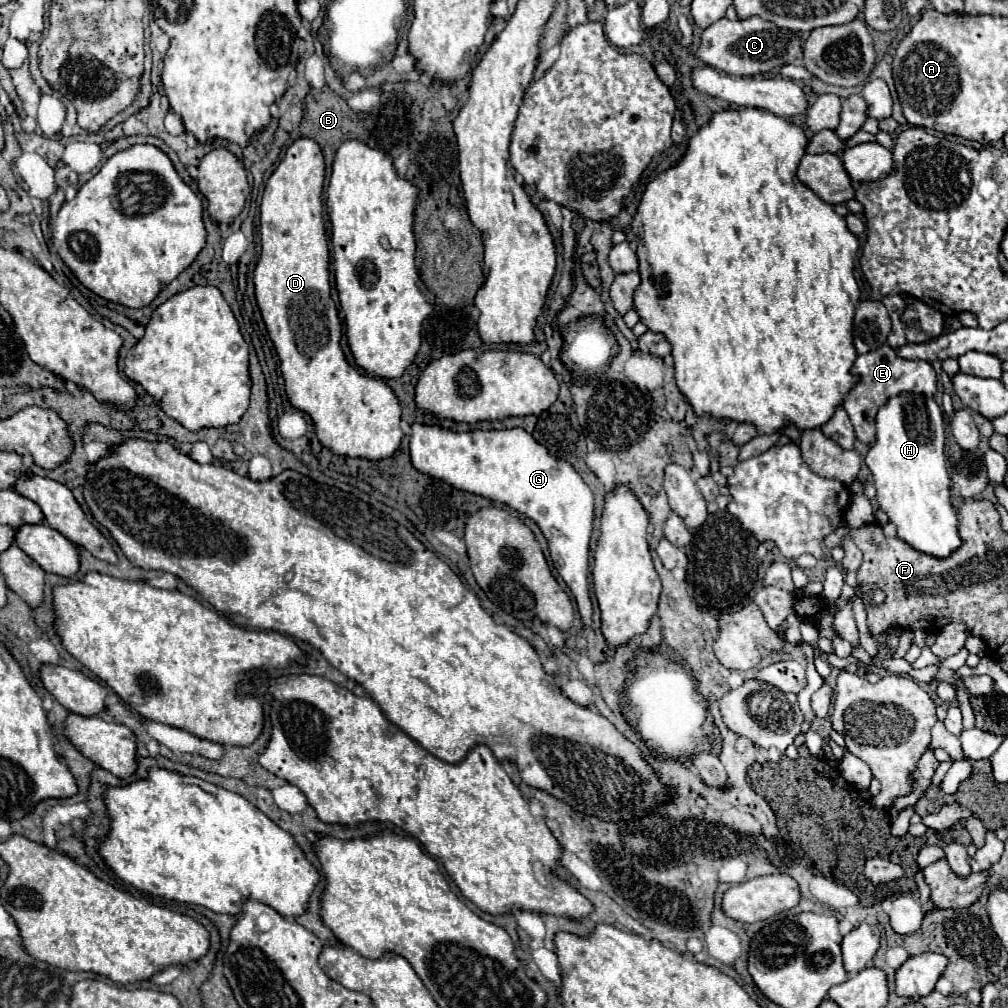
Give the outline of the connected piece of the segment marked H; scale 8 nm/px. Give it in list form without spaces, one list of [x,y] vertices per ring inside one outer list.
[[[900,394],[890,398],[876,416],[876,442],[866,464],[874,476],[880,510],[896,526],[896,536],[920,554],[948,558],[960,548],[958,516],[950,502],[950,474],[944,454],[944,414],[926,396]]]

